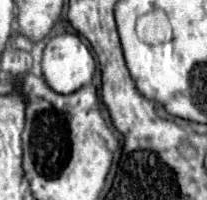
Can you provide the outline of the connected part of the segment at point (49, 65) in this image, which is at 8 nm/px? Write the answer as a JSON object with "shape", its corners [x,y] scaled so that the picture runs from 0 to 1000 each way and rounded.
{"shape":[[[295,170],[227,210],[208,260],[208,380],[266,460],[362,460],[430,420],[469,330],[430,240],[372,170]]]}

